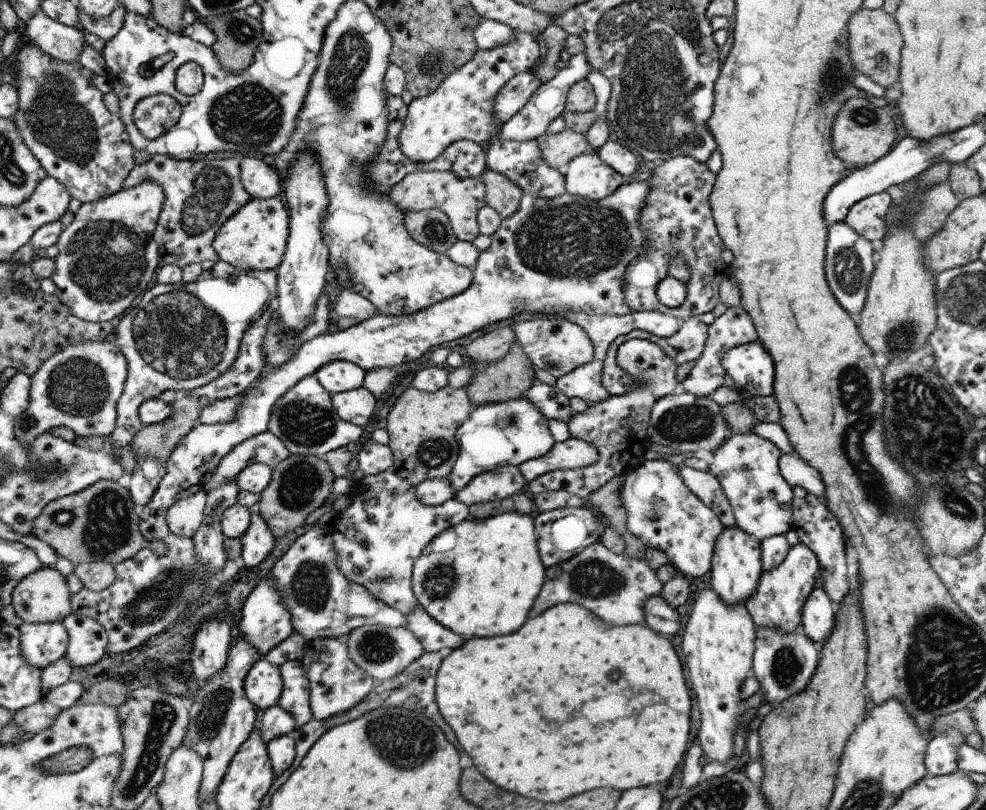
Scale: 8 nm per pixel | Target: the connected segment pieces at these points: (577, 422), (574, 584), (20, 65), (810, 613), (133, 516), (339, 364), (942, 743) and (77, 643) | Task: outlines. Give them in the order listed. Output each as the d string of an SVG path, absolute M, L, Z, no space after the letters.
M631 339L622 344L617 350L617 362L634 380L642 380L642 386L636 384L634 390L630 390L628 394L611 395L600 404L590 403L586 412L572 414L572 418L565 423L570 430L570 436L594 444L601 460L586 468L556 470L532 480L527 484L525 491L534 497L549 491L567 491L586 500L603 489L612 478L637 469L644 461L644 454L651 445L647 436L648 420L656 402L662 396L669 396L680 390L680 384L676 380L678 366L675 360L668 358L656 344L645 339Z
M596 542L567 562L548 568L547 581L530 615L543 614L561 603L575 603L613 626L643 624L647 601L662 592L663 584L645 558L630 558L626 552L615 554L603 543Z
M30 41L22 43L11 60L16 64L14 84L19 92L19 112L13 120L20 128L24 142L46 168L47 176L56 178L68 190L71 199L82 204L94 204L122 191L127 178L137 166L133 154L135 148L131 146L126 124L117 113L108 112L102 102L102 92L90 84L90 78L80 74L79 63L60 62Z
M814 588L802 606L801 627L812 642L824 643L832 634L836 621L836 604L823 589Z
M100 480L80 493L50 502L32 522L32 535L75 566L93 560L105 560L115 566L132 559L146 546L139 525L138 509L130 492L117 482Z
M338 360L328 363L314 376L332 394L344 393L363 386L366 371L349 361Z
M948 728L936 734L928 744L924 765L933 776L953 774L958 769L960 746L967 743L967 735L958 728Z
M78 611L72 612L63 623L70 634L70 644L67 646L65 656L71 660L72 667L84 668L96 664L106 653L106 646L108 646L106 630L94 618L88 618Z

